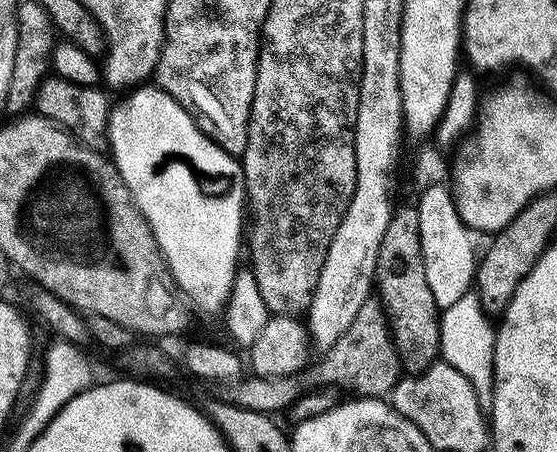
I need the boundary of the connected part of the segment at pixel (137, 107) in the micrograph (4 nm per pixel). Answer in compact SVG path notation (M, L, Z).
M140 85L135 88L131 93L125 94L125 99L121 101L119 104L118 102L113 106L112 109L112 116L108 118L108 141L107 146L109 148L112 147L112 151L110 150L110 158L113 163L116 164L116 168L118 169L118 173L122 177L122 181L126 185L126 189L130 194L132 194L132 199L136 203L136 208L138 208L143 215L146 217L146 221L150 225L150 229L154 233L154 237L158 241L158 249L161 253L164 254L164 259L168 263L168 271L172 275L172 280L176 283L176 286L178 288L179 294L181 296L184 295L186 298L189 299L190 302L193 303L194 306L197 307L200 311L205 311L206 314L212 315L217 311L217 313L223 312L225 309L225 304L228 302L228 296L231 293L232 289L232 282L236 277L236 270L238 268L238 262L236 262L236 258L239 257L240 251L242 255L242 236L245 234L246 231L246 192L244 190L244 169L241 163L241 160L237 158L237 156L231 155L230 153L226 153L224 149L222 149L220 146L217 145L213 139L209 135L205 135L204 132L200 131L198 129L198 125L192 118L189 117L189 115L186 113L186 109L182 109L182 105L178 105L178 101L174 101L171 99L165 91L160 90L160 88L156 85L151 85L151 87L148 87L150 85Z

